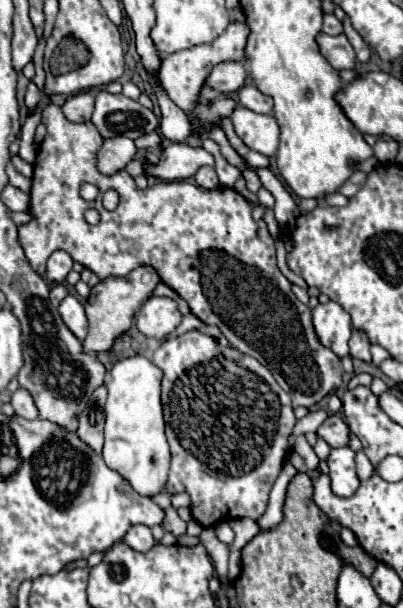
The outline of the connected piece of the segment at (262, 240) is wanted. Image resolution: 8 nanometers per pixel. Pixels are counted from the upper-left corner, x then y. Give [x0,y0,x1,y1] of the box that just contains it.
[19,104,343,408]

